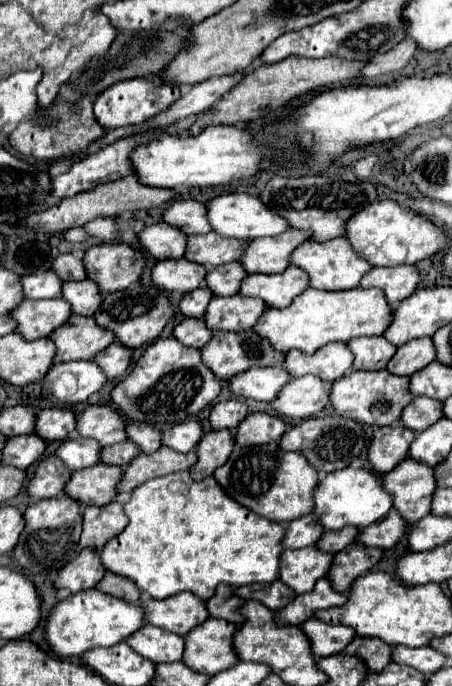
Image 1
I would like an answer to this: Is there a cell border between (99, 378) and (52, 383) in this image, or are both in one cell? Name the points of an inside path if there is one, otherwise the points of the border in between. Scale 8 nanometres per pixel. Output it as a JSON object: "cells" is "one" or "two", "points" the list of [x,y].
{"cells":"one","points":[[85,370],[62,369]]}

